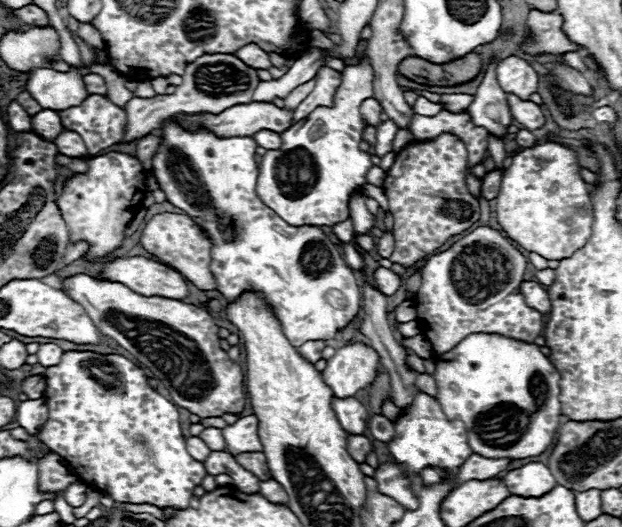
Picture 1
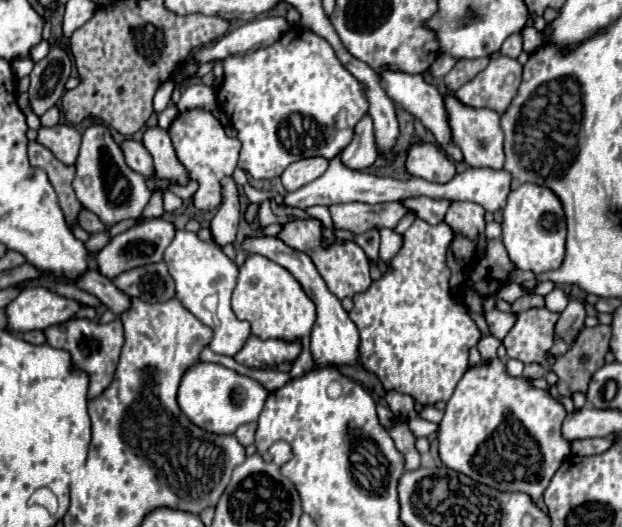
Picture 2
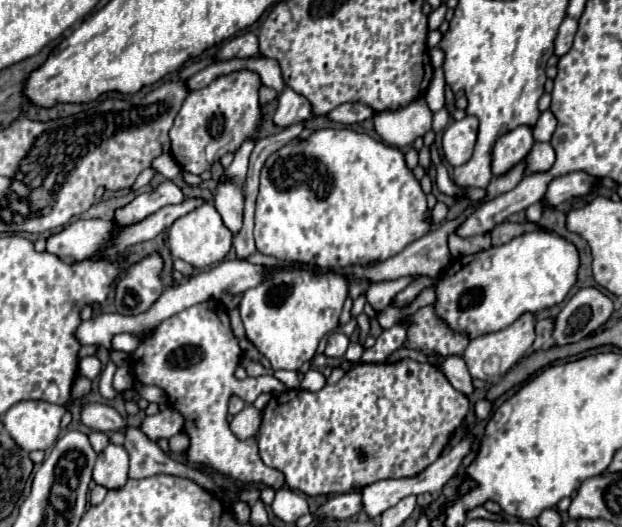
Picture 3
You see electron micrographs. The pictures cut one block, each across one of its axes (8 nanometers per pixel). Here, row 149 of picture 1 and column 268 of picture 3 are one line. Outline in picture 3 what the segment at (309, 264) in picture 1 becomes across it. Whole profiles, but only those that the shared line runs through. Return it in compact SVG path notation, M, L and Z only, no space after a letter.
M324 128L324 130L316 130L310 138L302 140L302 138L294 138L292 142L288 142L286 146L282 146L278 152L274 152L260 174L260 192L256 198L256 228L254 228L254 238L256 238L256 248L258 252L262 252L264 256L274 256L278 260L298 260L298 262L306 262L312 266L350 266L350 264L372 264L372 262L380 262L384 258L392 258L398 252L402 252L408 244L412 244L414 240L422 238L424 234L430 232L430 216L428 216L428 202L426 194L422 192L420 182L416 180L416 176L412 174L412 170L408 168L406 160L404 160L404 152L396 146L388 146L380 140L374 140L368 134L360 134L354 132L350 128L342 128L342 130L334 130L334 128Z

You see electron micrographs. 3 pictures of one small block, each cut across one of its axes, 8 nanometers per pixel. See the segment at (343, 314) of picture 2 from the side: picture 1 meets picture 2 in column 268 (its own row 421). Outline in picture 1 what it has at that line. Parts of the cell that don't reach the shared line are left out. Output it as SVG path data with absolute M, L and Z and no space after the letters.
M254 414L238 418L232 426L222 428L226 438L226 450L230 454L240 452L262 452L262 442L258 436L258 418Z

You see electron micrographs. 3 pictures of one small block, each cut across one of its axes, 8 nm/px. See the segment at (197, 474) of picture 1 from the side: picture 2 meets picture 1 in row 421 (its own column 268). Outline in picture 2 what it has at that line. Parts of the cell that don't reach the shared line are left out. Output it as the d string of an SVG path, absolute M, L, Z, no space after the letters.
M292 28L280 42L256 50L248 56L232 56L224 60L224 82L218 88L218 104L226 112L236 130L242 150L238 166L250 172L256 180L280 176L290 162L300 158L310 158L312 154L324 154L324 158L334 158L352 140L354 124L368 112L368 100L360 82L344 68L334 48L306 28Z

